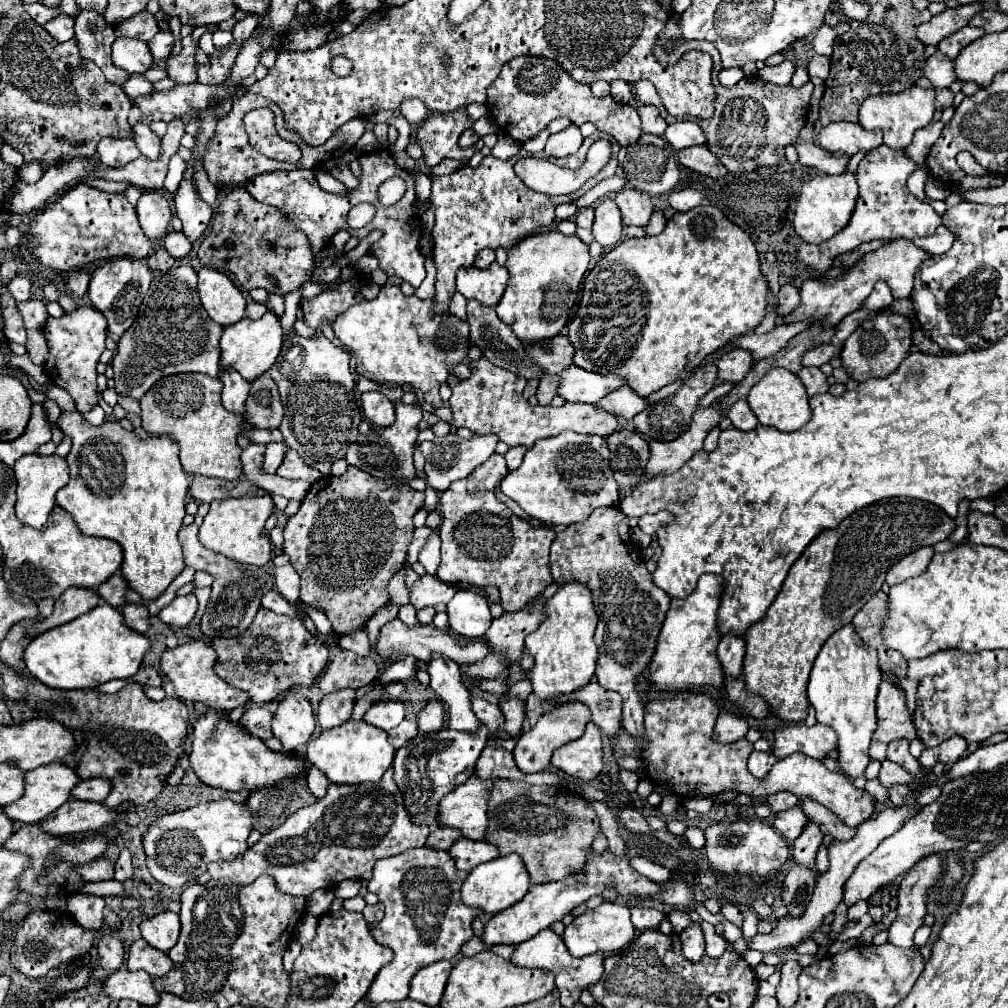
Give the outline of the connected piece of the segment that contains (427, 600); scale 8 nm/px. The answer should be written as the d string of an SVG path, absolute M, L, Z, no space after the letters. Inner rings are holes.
M424 574L414 582L410 590L410 602L414 608L436 606L438 602L448 602L456 594L456 590L456 584L448 584L432 574Z

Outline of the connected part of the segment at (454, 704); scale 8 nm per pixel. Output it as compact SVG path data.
M434 658L426 672L430 674L432 690L448 706L448 728L468 732L478 730L480 722L472 712L470 690L460 682L458 664L450 662L450 658Z

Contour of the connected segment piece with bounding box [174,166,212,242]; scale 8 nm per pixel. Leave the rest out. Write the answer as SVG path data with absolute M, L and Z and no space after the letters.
M188 166L180 190L174 198L174 208L178 218L182 220L184 234L190 238L190 242L196 242L198 238L204 236L212 220L212 208L200 198L192 182L194 182L194 166Z

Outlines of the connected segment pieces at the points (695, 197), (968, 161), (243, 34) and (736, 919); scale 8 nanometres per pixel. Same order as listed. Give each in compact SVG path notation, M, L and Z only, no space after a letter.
M692 188L674 190L674 192L668 194L668 204L676 212L688 212L688 210L700 206L700 202L702 202L702 194L698 190L692 190Z
M960 152L960 156L956 160L958 160L958 164L962 164L962 170L966 174L970 174L970 176L986 176L988 174L988 170L982 168L982 166L978 166L976 160L968 152Z
M248 16L246 20L238 22L238 24L232 28L232 36L234 36L234 40L246 40L246 38L252 34L254 28L256 28L256 16Z
M726 904L721 908L721 913L726 918L726 920L732 922L739 928L742 928L743 918L740 914L742 914L739 908L733 904Z

